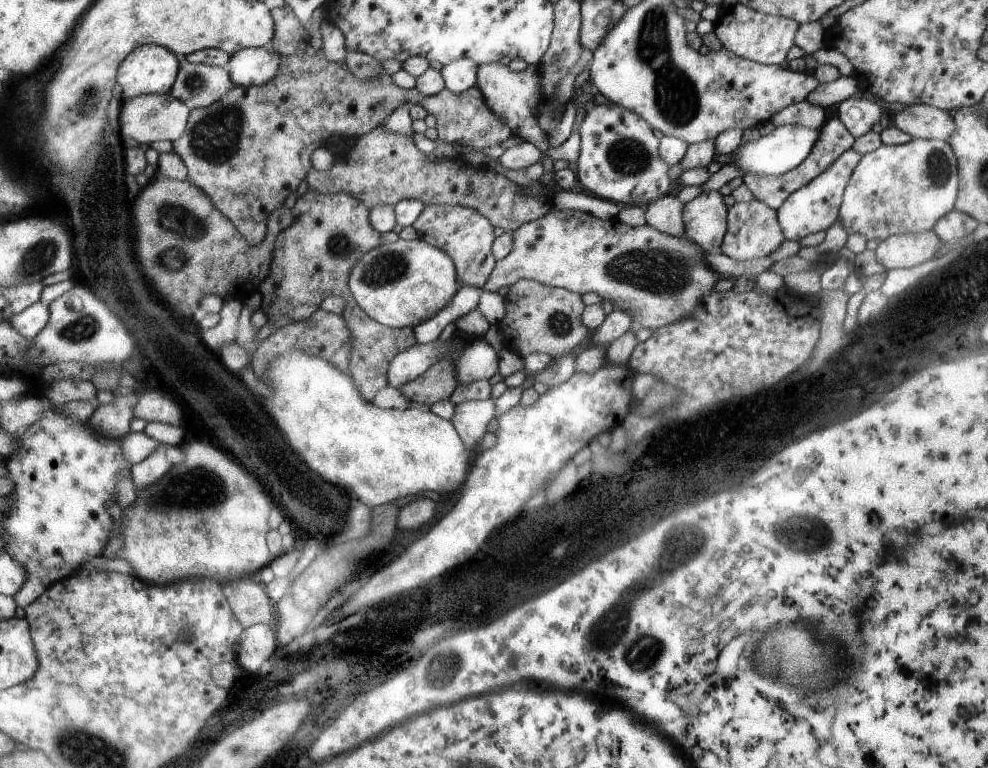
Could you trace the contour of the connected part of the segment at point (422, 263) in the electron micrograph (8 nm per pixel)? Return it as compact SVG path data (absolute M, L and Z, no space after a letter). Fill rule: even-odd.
M418 238L412 241L397 239L393 243L379 244L365 252L353 265L348 276L347 288L352 292L356 303L374 321L391 328L409 327L435 316L460 288L456 280L456 267L452 257L444 250Z

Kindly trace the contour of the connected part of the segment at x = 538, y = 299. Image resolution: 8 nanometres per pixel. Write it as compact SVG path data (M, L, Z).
M519 279L508 287L508 292L503 297L503 302L505 315L496 324L499 333L502 335L502 346L511 352L517 353L521 358L533 353L545 353L550 357L565 355L587 336L588 328L580 319L584 310L580 293L574 293L559 287L550 287L533 279Z

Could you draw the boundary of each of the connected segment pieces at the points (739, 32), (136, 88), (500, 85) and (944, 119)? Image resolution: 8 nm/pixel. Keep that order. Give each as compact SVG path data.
M737 2L718 18L715 23L714 35L729 52L741 58L755 61L762 65L784 65L786 54L794 44L799 23L781 15L766 15Z
M164 46L135 47L118 70L122 100L142 94L169 92L179 70L178 59L176 53Z
M491 63L476 67L475 82L477 88L482 92L487 106L497 118L500 117L500 120L508 126L510 132L539 149L542 154L540 162L543 166L543 171L550 173L553 179L553 161L546 155L546 151L549 148L546 135L536 125L536 118L538 117L537 106L538 102L541 101L538 78L538 63L528 65L527 70L518 73L511 72L505 65Z
M906 105L897 108L893 126L912 139L945 141L956 130L956 123L948 111L929 105Z

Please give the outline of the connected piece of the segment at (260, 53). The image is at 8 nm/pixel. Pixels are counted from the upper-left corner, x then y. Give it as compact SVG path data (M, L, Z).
M271 42L258 47L245 47L230 55L224 64L233 85L250 87L265 84L273 78L280 54L271 48Z

